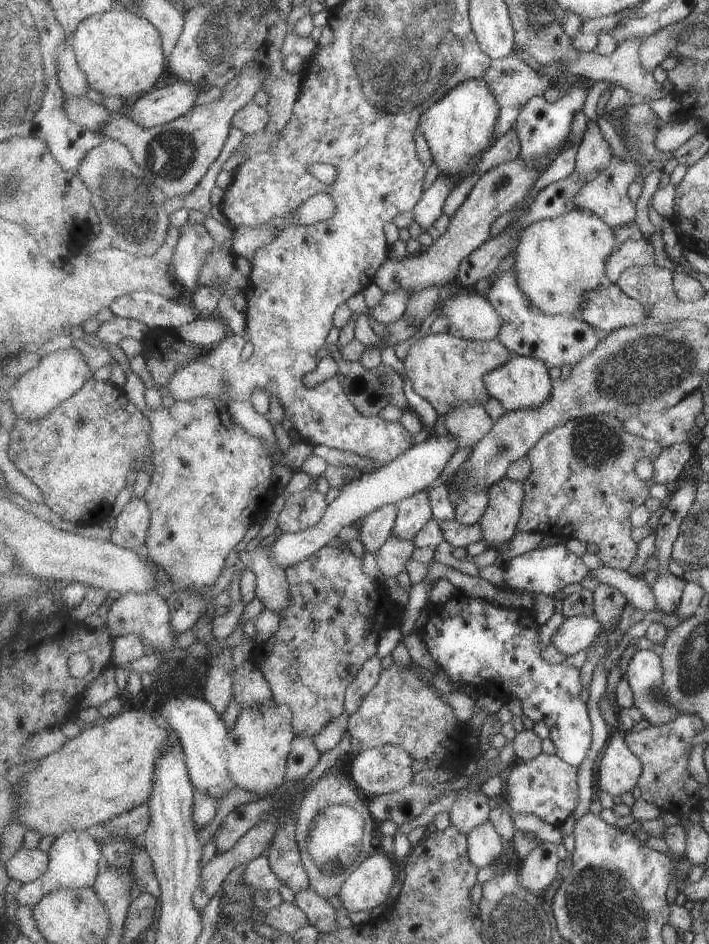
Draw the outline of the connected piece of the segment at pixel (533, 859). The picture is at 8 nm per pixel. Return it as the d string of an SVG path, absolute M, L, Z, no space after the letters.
M542 843L523 860L522 882L530 891L544 892L557 878L559 868L557 844Z

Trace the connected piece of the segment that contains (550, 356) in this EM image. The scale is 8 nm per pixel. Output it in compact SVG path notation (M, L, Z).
M516 250L502 260L496 272L498 274L497 280L495 283L490 284L486 299L491 302L493 308L501 317L501 332L495 339L499 339L501 344L504 344L511 352L545 361L549 368L557 367L560 369L563 366L567 366L567 364L574 368L579 361L591 354L602 342L602 339L595 332L595 327L586 323L583 319L570 319L563 315L548 315L532 304L532 301L528 299L528 296L520 286L516 268Z

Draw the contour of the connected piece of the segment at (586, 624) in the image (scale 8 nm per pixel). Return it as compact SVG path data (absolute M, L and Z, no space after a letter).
M596 612L591 617L574 615L564 620L564 624L553 635L552 643L557 650L570 657L586 651L605 630L604 624L596 617Z

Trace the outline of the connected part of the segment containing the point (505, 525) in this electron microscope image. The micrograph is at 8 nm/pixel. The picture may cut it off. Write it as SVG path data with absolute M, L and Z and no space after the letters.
M505 477L490 486L488 509L477 524L483 529L488 548L497 549L510 542L518 531L518 522L525 502L524 483Z

